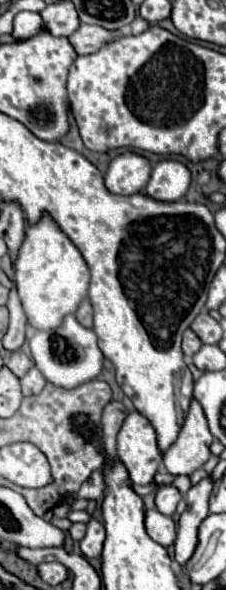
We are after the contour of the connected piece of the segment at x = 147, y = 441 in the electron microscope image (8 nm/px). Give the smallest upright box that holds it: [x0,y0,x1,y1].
[118,412,162,484]

